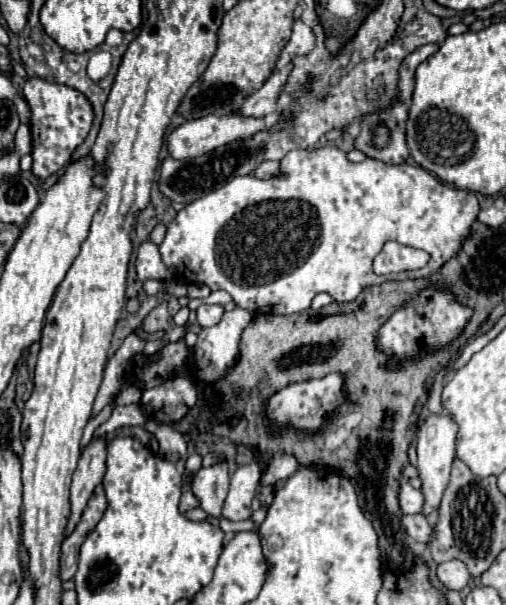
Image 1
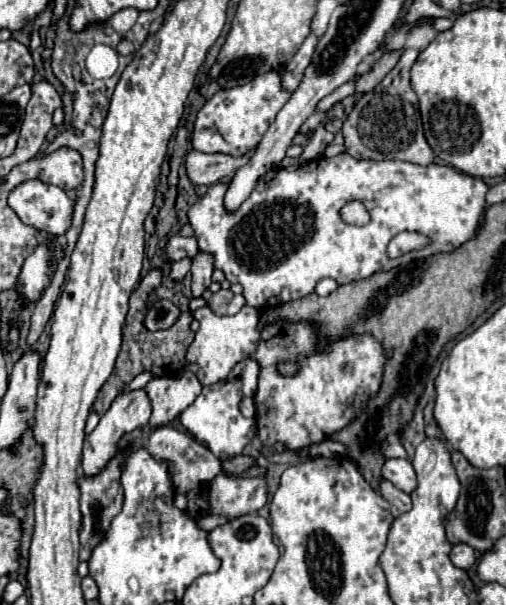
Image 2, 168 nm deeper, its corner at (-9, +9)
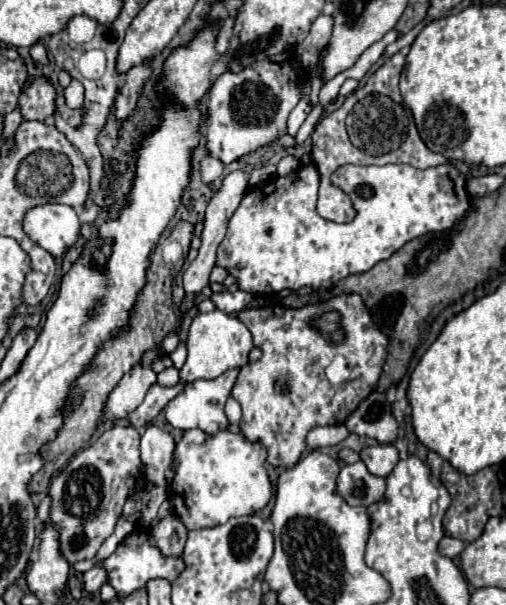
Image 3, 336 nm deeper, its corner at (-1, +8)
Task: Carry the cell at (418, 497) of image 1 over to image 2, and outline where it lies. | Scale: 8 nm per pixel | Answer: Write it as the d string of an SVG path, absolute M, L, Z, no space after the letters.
M385 459L381 475L383 479L391 481L395 487L399 487L405 493L411 493L415 489L415 471L411 467L411 461L407 459Z

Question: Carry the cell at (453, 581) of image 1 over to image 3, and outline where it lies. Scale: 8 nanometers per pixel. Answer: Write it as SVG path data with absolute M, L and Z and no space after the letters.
M443 536L443 540L439 542L439 552L447 558L457 558L465 548L465 542L457 540L457 538L451 538L451 536Z

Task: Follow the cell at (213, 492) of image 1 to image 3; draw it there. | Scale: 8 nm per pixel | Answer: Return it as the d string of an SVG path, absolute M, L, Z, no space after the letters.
M231 368L227 370L223 376L215 378L215 380L197 380L185 386L185 392L175 396L167 408L165 408L165 416L167 422L173 428L179 430L191 430L191 428L199 428L203 432L207 432L209 436L213 436L215 432L227 430L229 428L229 420L225 416L225 402L231 396L231 388L235 386L235 380L239 376L239 368Z

